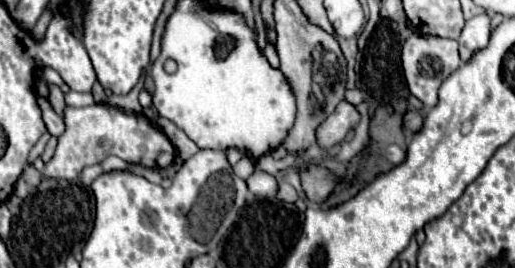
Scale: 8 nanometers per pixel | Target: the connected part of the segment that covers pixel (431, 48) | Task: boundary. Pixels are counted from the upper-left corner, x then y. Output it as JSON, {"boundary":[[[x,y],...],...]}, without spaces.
{"boundary":[[[411,34],[407,38],[407,42],[403,44],[401,66],[403,66],[405,80],[407,80],[407,88],[409,88],[409,92],[415,98],[419,98],[425,104],[425,108],[433,108],[437,104],[437,90],[439,90],[441,82],[453,70],[457,70],[459,64],[461,64],[461,58],[459,58],[459,44],[457,44],[457,40],[437,38],[437,36],[423,36],[423,34]]]}

